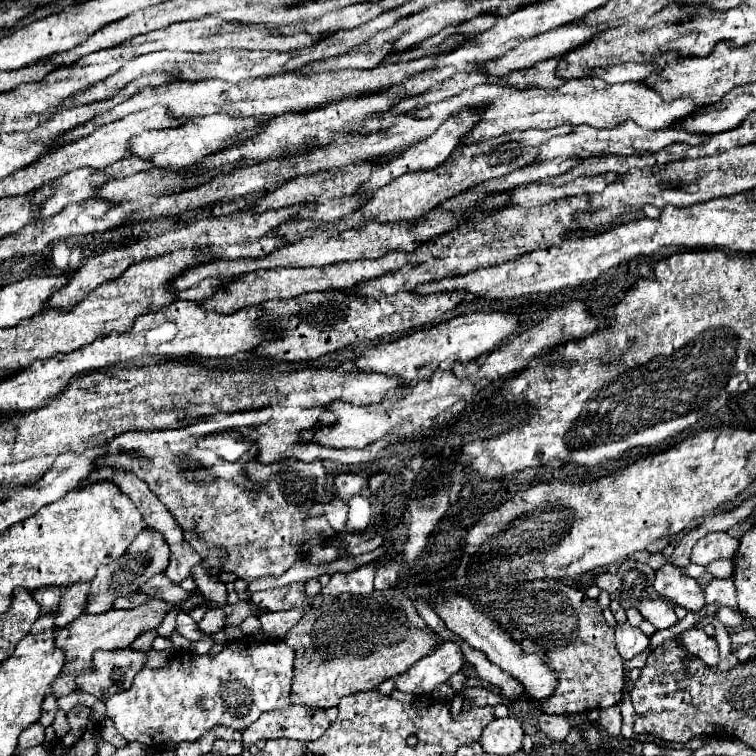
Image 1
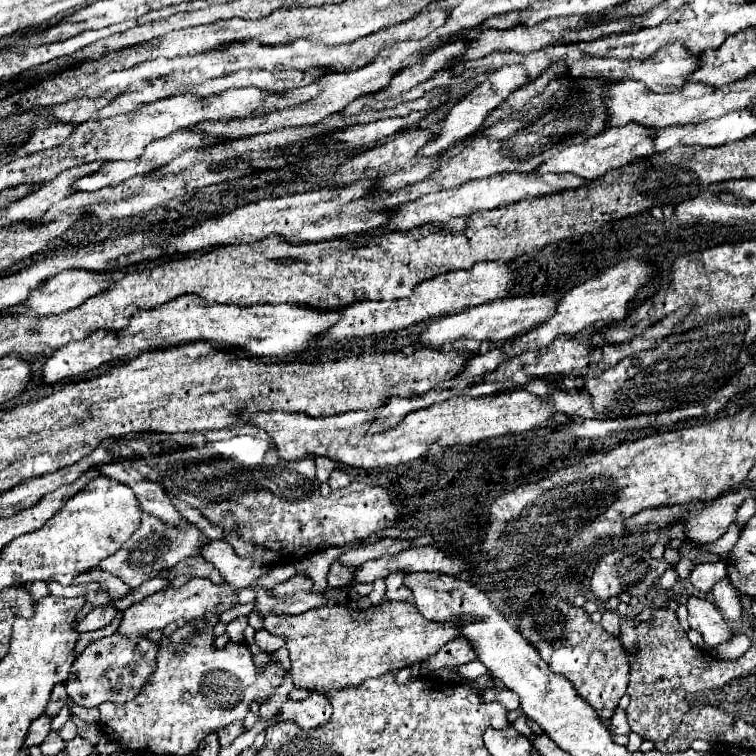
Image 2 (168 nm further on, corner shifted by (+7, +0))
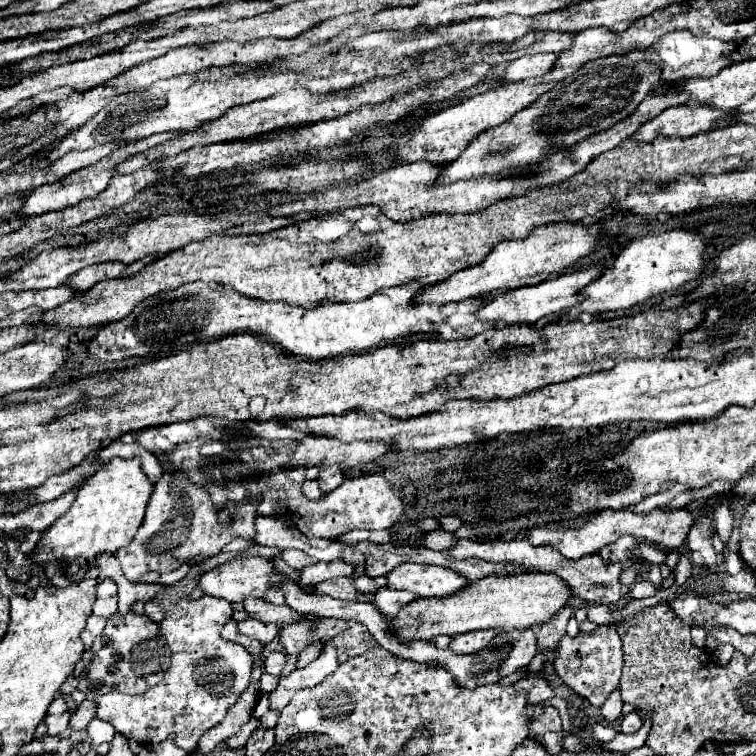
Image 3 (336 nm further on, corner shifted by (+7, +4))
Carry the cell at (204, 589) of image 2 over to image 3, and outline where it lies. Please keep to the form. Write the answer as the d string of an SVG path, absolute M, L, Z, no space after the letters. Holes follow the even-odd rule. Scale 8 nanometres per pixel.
M242 557L202 573L198 589L204 595L236 603L246 597L262 597L276 583L278 577L272 575L272 567L266 557Z

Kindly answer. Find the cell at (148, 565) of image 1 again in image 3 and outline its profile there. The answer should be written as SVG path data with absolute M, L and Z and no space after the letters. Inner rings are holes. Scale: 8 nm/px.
M164 469L162 479L154 485L154 493L148 501L146 515L138 533L126 549L116 553L116 559L120 561L124 575L132 583L136 583L148 571L164 573L178 569L186 561L200 563L202 559L216 555L224 545L228 545L236 537L254 537L256 505L256 501L242 501L228 503L224 507L214 507L202 485L192 485L182 473Z

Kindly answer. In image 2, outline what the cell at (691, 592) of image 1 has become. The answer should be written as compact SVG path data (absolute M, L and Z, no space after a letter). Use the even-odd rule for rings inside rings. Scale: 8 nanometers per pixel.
M690 597L686 607L688 607L690 627L704 637L706 651L714 651L720 643L726 643L734 637L734 629L710 601Z

